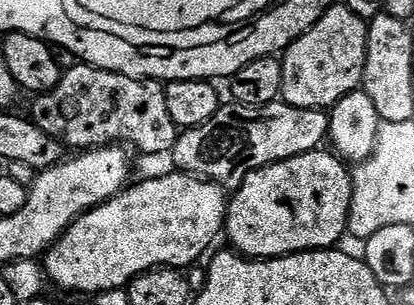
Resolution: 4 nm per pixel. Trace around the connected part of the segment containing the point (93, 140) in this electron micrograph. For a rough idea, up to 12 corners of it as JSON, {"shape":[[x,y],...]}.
{"shape":[[73,65],[33,124],[75,150],[171,153],[157,81]]}

